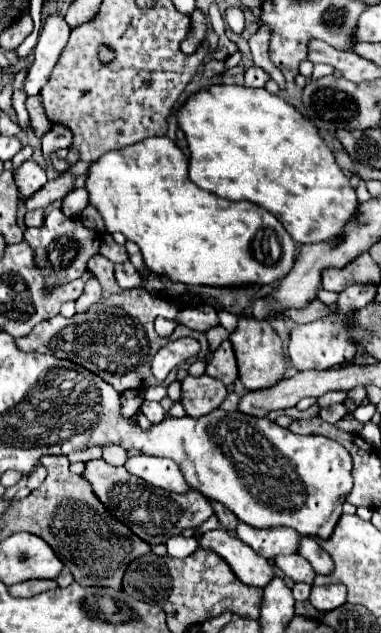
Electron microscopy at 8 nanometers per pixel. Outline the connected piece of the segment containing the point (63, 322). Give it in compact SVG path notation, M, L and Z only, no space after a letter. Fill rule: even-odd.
M100 254L92 256L88 260L88 270L102 284L102 290L104 290L102 300L96 302L96 306L92 306L90 310L86 310L82 314L74 314L72 318L54 316L52 320L38 324L36 330L32 330L28 336L16 338L16 344L20 346L20 350L52 354L56 358L66 358L70 362L76 362L76 364L88 368L90 372L94 372L96 376L100 376L104 382L112 384L120 394L130 388L144 390L154 384L168 386L174 380L174 378L166 378L160 382L150 372L150 362L152 362L154 354L168 342L174 342L182 336L192 336L202 344L202 350L194 358L204 360L208 356L206 334L200 334L188 326L186 328L178 326L170 338L160 338L154 332L156 316L164 316L170 320L176 318L180 306L174 300L152 294L144 288L118 290L118 282L114 278L114 262L110 262L108 258L104 258Z

